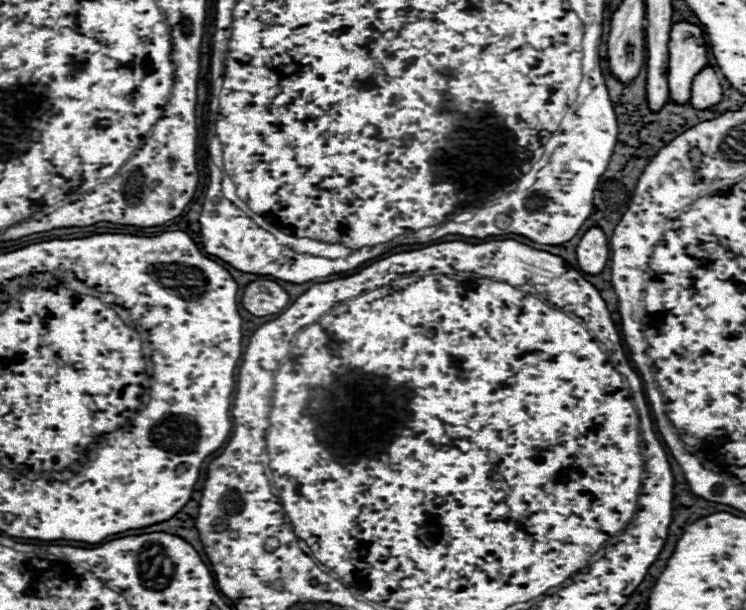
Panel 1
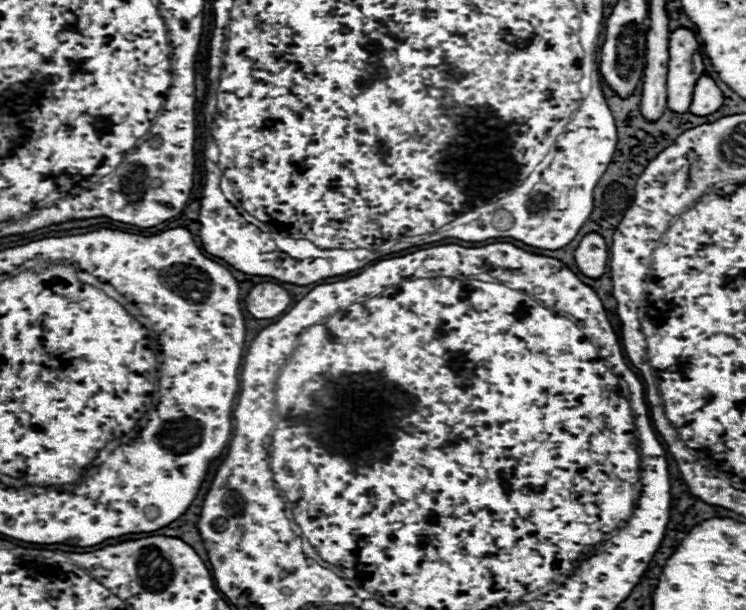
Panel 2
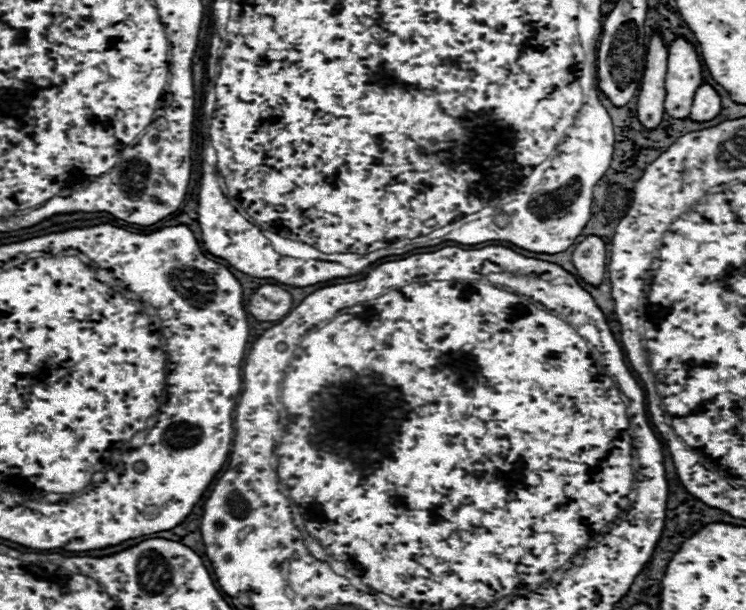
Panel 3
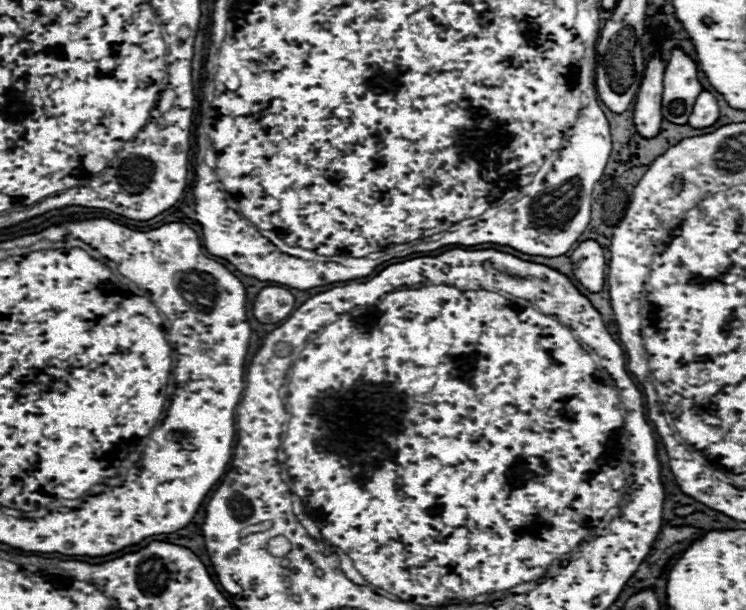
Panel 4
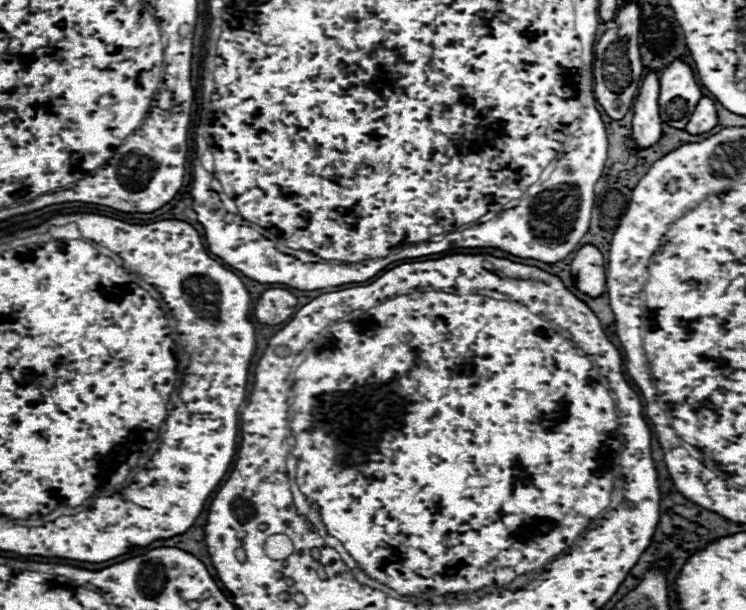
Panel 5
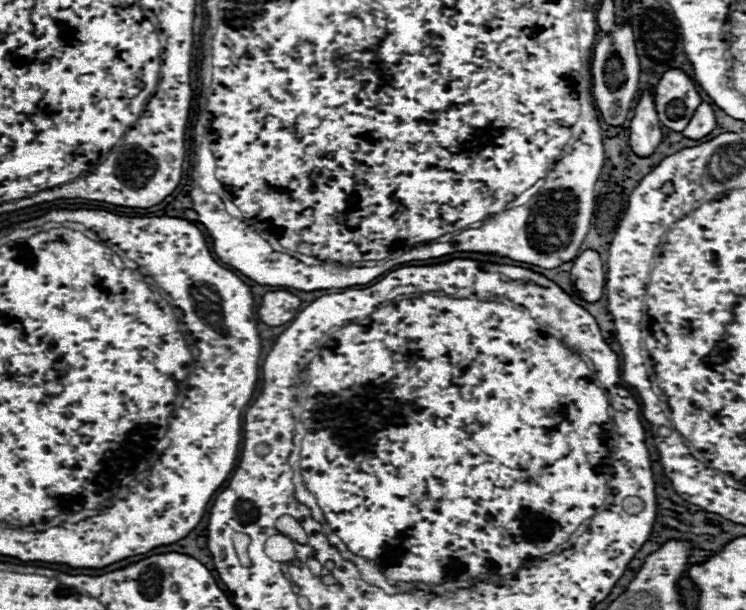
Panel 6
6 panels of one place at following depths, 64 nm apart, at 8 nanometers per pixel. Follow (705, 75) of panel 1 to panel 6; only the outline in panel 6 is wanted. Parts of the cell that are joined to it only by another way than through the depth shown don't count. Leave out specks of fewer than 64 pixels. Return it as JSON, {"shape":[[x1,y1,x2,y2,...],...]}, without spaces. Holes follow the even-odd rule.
{"shape":[[702,102,702,104,696,108,696,112,694,112,694,116,692,116,692,120,690,120,690,124,682,130,682,136,684,136,684,138,690,138,690,140,700,140,700,138,708,136,708,134,714,130,714,126,716,126,714,110,710,108,710,104]]}

